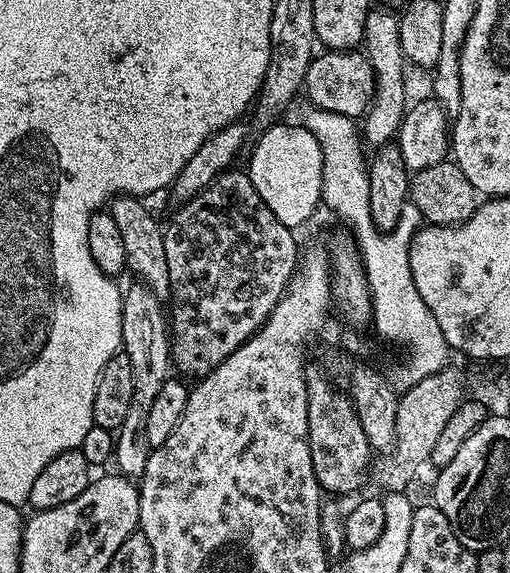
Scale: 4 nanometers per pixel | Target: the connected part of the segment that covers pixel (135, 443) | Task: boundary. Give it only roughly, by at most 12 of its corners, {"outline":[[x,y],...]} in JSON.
{"outline":[[141,281],[122,293],[132,402],[113,466],[141,480],[148,412],[172,371],[168,315]]}

